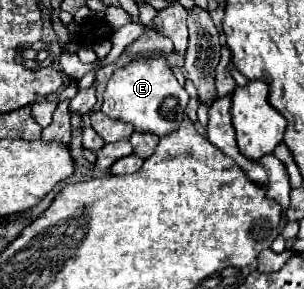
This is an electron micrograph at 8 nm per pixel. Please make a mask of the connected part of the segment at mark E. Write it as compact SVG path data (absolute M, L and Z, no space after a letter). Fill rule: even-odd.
M153 55L135 59L111 75L103 93L101 111L111 119L123 119L127 123L133 123L135 131L149 131L163 137L179 127L187 101L189 95L175 79L167 59L163 55Z

